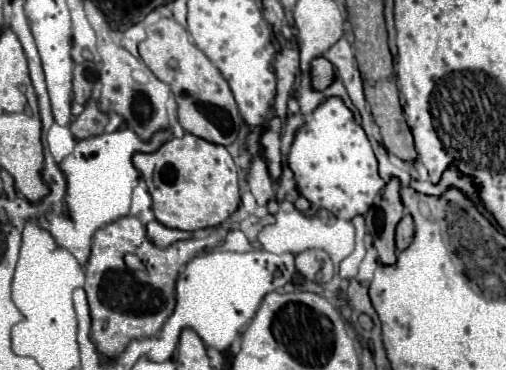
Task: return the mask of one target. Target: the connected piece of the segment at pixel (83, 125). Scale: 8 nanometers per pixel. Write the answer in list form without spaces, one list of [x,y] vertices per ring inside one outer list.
[[[88,99],[84,105],[84,111],[70,123],[70,131],[76,139],[86,139],[104,133],[104,127],[108,125],[108,115],[100,111],[98,103],[94,99]]]

